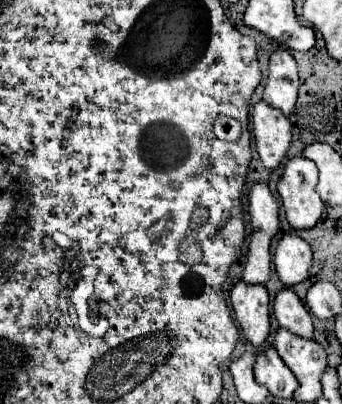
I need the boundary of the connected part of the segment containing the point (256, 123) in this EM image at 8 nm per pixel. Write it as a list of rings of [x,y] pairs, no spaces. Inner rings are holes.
[[[259,100],[251,114],[255,150],[265,168],[275,170],[285,158],[291,144],[291,122],[281,114],[281,110]]]

